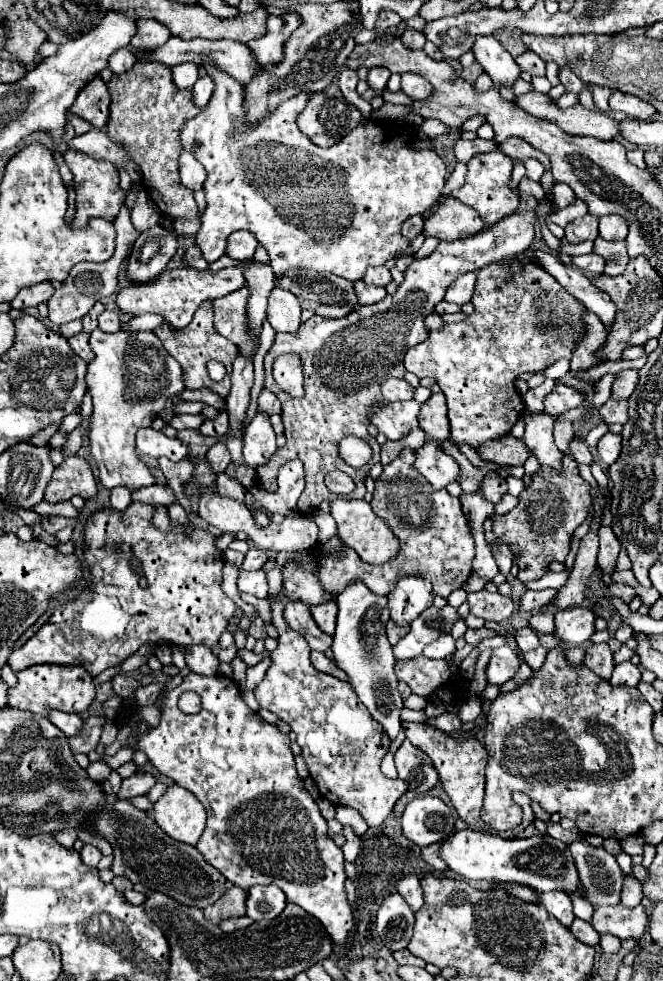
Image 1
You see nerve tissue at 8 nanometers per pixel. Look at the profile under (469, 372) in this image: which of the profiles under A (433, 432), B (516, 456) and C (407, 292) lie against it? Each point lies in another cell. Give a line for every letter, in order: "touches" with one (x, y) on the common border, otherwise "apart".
A: touches (446, 413)
B: touches (492, 439)
C: touches (410, 348)

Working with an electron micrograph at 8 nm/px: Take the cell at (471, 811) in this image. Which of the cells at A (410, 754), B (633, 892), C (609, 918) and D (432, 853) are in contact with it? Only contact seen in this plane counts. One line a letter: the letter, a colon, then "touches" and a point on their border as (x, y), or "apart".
A: touches (426, 755)
B: apart
C: apart
D: apart

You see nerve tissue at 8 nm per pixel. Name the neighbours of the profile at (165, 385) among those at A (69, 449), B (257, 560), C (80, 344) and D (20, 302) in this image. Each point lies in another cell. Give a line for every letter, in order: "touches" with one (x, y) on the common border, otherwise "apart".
A: touches (88, 424)
B: apart
C: touches (91, 349)
D: apart

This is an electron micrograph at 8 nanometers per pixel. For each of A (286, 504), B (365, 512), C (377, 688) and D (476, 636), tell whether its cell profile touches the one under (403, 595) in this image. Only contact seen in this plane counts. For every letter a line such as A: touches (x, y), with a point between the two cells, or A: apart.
A: apart
B: apart
C: touches (388, 608)
D: apart

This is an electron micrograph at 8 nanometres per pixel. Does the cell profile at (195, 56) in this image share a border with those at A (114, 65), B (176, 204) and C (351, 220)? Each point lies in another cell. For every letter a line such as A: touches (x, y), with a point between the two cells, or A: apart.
A: touches (131, 52)
B: touches (155, 61)
C: touches (224, 72)

